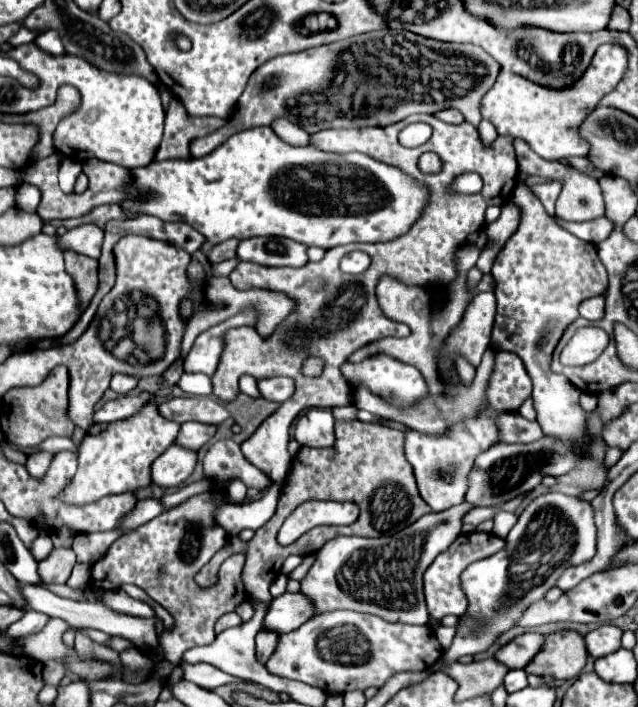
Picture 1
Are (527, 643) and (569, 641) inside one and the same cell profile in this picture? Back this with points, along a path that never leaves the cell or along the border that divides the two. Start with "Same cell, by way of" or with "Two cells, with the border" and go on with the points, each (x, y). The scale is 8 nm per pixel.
Two cells, with the border (525, 669), (531, 663), (531, 660), (538, 655), (540, 649), (544, 648), (546, 636)

